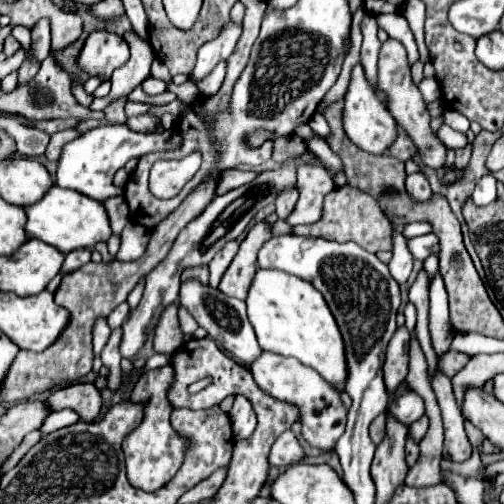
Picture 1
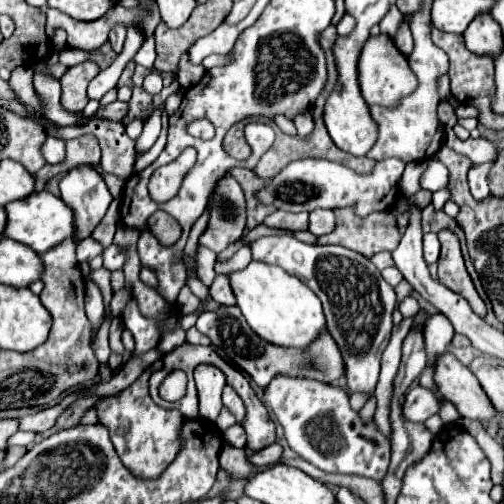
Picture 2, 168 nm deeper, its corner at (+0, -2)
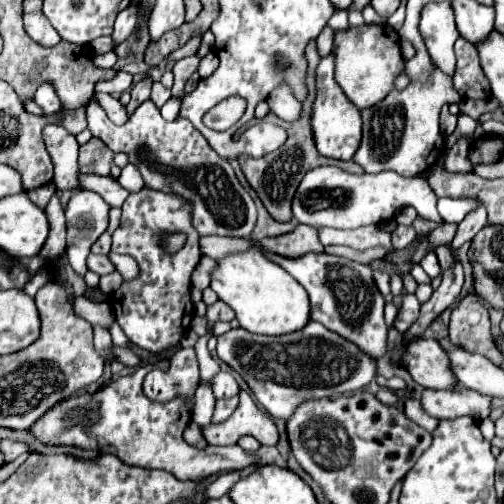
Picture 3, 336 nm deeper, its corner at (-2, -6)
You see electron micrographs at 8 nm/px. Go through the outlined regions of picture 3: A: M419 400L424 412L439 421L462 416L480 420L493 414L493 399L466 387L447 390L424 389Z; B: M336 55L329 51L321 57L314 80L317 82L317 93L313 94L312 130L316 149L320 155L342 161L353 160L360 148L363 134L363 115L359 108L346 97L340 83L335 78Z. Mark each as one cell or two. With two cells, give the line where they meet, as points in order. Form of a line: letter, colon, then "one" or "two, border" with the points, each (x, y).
A: one
B: one

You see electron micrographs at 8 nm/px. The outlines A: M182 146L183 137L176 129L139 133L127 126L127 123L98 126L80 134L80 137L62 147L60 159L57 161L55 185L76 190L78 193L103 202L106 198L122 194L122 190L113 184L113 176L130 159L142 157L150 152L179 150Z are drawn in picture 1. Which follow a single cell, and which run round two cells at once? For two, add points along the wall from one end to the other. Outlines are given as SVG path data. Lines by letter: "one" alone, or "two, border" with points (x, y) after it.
A: one

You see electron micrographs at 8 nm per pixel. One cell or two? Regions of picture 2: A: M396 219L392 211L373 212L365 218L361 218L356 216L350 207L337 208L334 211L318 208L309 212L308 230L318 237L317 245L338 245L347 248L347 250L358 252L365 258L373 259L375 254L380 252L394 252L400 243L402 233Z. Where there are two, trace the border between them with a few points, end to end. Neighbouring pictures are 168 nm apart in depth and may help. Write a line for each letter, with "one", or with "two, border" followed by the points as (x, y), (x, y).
A: two, border (334, 211), (334, 228), (318, 237)

